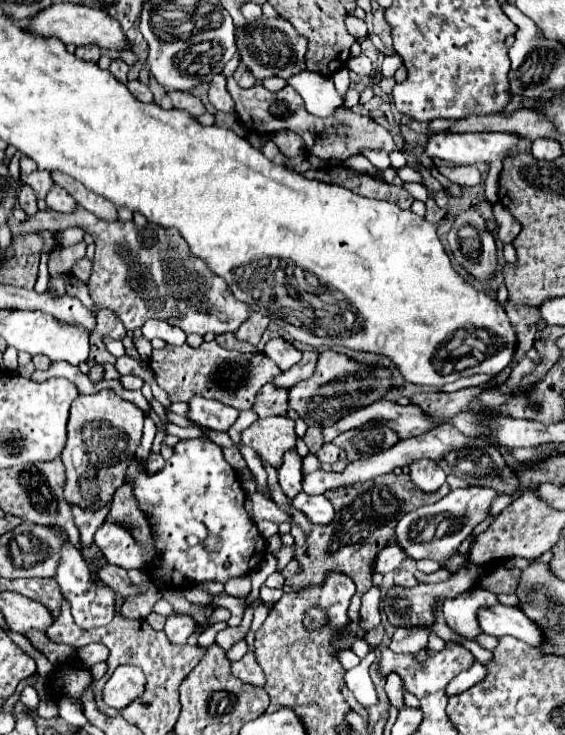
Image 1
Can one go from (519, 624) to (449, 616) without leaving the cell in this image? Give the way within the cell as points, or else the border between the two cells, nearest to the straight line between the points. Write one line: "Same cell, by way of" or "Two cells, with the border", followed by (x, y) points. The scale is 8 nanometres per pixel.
Two cells, with the border (483, 633), (482, 627), (479, 625), (478, 622), (478, 610), (481, 610), (481, 607), (492, 607), (494, 606), (494, 604), (499, 603)

